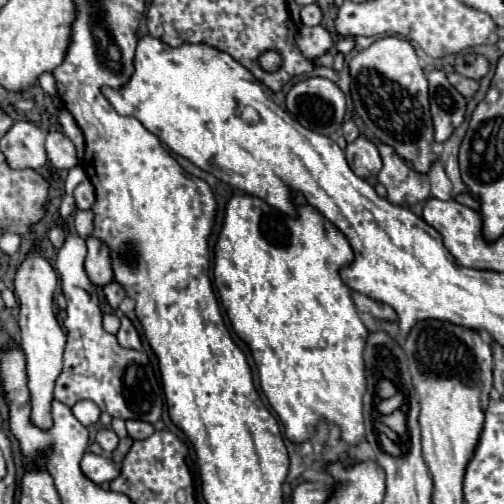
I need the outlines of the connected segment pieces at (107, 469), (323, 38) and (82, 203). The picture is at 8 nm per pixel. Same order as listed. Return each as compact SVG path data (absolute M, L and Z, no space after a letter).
M86 453L82 463L80 463L84 475L88 479L92 479L94 483L102 485L106 481L112 481L120 475L120 469L112 463L112 459L104 457L104 455L94 455L94 453Z
M322 25L300 27L298 37L296 37L296 45L304 57L316 59L316 57L322 57L332 47L332 37Z
M88 179L82 181L74 189L74 199L76 199L76 209L80 209L80 211L90 209L94 205L94 187L92 187L92 183Z

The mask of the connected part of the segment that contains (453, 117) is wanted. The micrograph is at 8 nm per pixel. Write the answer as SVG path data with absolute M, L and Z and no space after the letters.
M434 69L428 73L428 83L430 83L430 111L434 119L434 129L436 129L434 137L436 137L436 143L442 143L464 121L466 101L448 83L446 73L440 69Z

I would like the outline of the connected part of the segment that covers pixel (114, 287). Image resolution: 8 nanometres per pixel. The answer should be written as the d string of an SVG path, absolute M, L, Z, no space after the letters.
M114 281L104 287L104 293L106 293L108 303L112 305L112 309L116 309L120 305L120 301L124 299L124 295L126 295L126 291L122 291L122 285L120 283L114 283Z

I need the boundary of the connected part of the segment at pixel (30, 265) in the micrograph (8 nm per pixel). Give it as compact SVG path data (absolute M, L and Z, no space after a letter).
M32 245L26 259L20 263L14 279L16 297L20 299L20 345L26 353L26 371L28 371L28 389L32 395L32 423L48 429L50 419L50 401L54 399L54 381L62 371L62 353L66 345L66 335L54 315L54 291L58 277L44 257L40 245Z

